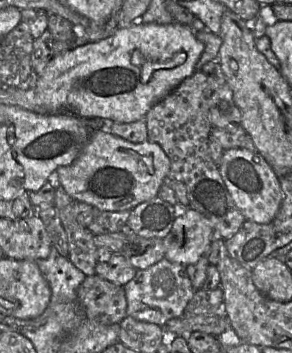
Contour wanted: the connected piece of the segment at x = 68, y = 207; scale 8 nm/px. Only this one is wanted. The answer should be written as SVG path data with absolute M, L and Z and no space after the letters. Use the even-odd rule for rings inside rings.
M62 186L55 188L54 208L61 219L68 241L68 259L86 277L95 275L96 249L94 234L81 226L74 215L74 201Z

